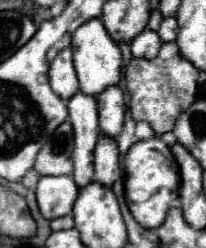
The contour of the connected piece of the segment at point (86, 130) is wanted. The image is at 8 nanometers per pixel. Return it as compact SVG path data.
M79 91L67 101L67 109L69 109L69 123L73 125L73 135L75 135L73 179L79 187L83 187L93 179L91 171L93 149L95 149L95 139L101 133L97 123L97 99L93 95L85 95L83 91Z

